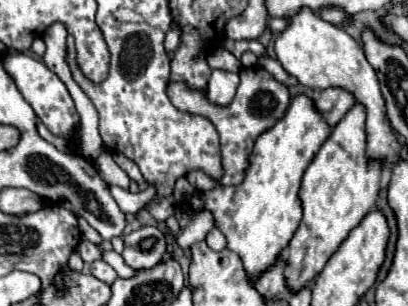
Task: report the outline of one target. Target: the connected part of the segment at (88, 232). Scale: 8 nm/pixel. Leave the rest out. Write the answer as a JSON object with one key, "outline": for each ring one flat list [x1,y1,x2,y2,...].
{"outline":[[73,212,77,217,79,230,81,231,81,237,85,240,91,241,93,243,100,243,102,241,99,233,93,229,83,217,81,217,78,213]]}

